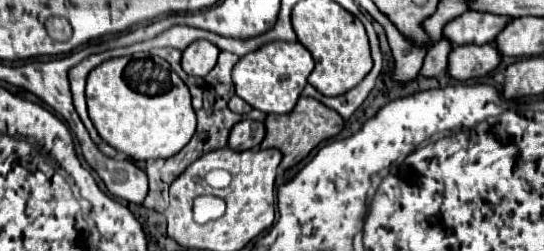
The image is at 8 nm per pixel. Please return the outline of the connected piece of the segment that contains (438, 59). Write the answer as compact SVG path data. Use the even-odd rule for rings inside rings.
M440 39L434 47L430 47L424 57L424 65L420 69L420 75L422 77L438 77L442 71L446 71L450 49L452 49L452 45L446 39Z

